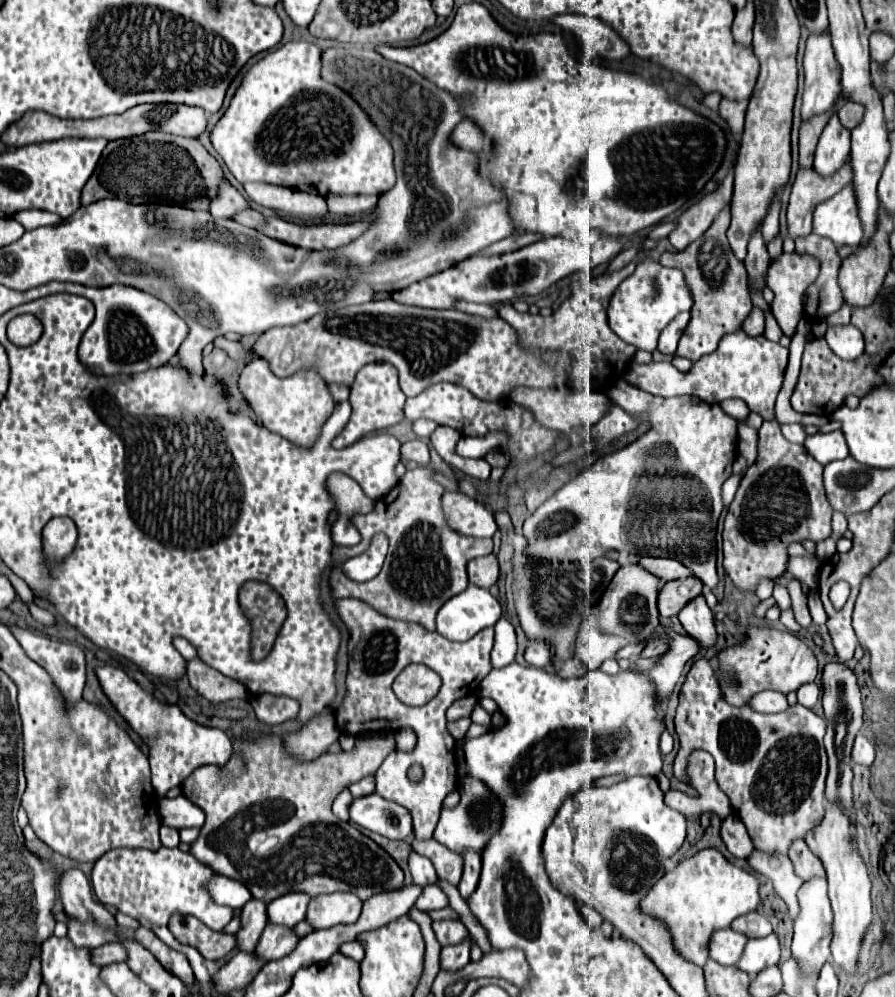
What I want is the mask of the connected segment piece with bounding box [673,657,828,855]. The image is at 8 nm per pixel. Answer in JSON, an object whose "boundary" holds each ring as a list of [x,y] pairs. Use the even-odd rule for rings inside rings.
{"boundary":[[[702,657],[686,675],[674,725],[680,737],[674,776],[687,783],[685,757],[694,749],[708,751],[716,761],[718,785],[728,795],[732,811],[746,825],[758,851],[788,855],[796,839],[804,839],[808,831],[822,823],[828,771],[824,749],[826,721],[814,711],[794,705],[782,713],[768,715],[756,713],[748,703],[734,707],[724,699],[710,661]],[[782,745],[786,751],[780,749]],[[782,751],[788,757],[786,761],[782,761]]]}

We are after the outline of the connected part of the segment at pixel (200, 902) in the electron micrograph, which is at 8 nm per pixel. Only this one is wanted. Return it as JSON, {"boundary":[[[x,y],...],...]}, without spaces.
{"boundary":[[[161,847],[157,851],[142,849],[112,849],[94,863],[92,887],[102,905],[110,905],[116,911],[134,917],[142,927],[166,927],[172,915],[194,915],[214,931],[224,931],[232,921],[234,911],[226,905],[218,905],[206,889],[208,879],[214,873],[198,863],[190,853],[176,848]]]}

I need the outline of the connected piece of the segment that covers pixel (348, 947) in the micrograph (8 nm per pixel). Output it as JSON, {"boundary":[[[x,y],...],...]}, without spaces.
{"boundary":[[[358,941],[344,943],[340,947],[340,953],[346,955],[346,957],[350,957],[350,959],[354,959],[354,961],[362,961],[362,957],[364,957],[364,949],[362,949],[362,945]]]}

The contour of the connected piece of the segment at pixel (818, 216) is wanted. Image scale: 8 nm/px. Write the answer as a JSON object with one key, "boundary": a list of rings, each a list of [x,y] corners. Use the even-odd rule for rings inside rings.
{"boundary":[[[846,185],[836,197],[818,205],[814,213],[812,233],[830,239],[836,247],[858,247],[862,241],[860,219],[856,217],[856,201],[852,201],[852,185]]]}

